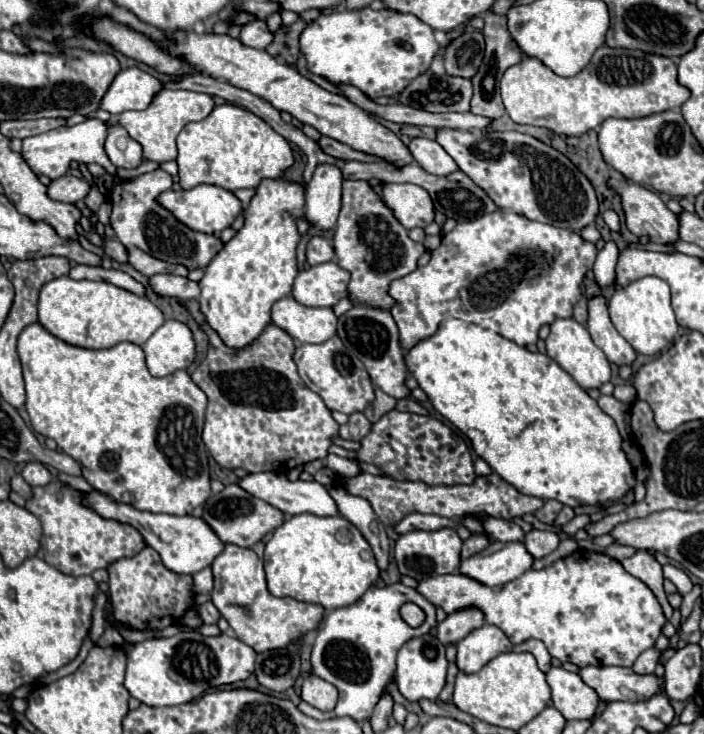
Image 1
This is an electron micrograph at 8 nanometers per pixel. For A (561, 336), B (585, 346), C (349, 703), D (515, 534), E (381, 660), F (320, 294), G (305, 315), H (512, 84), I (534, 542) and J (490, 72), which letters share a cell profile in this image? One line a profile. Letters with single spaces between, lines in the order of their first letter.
A B
C E
D
F
G
H
I
J

